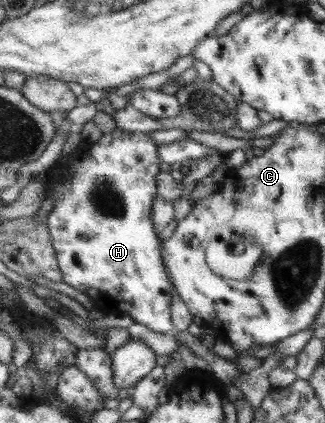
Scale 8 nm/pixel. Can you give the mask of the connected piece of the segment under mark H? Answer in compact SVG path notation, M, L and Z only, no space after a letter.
M115 127L113 132L103 135L96 143L91 143L79 161L69 157L69 161L65 163L71 171L68 174L71 179L63 181L63 187L55 197L53 210L48 213L46 221L63 283L93 299L105 299L113 312L129 315L136 323L145 325L151 331L172 332L173 284L161 255L162 239L155 233L151 220L151 205L157 196L156 175L161 172L158 167L162 163L159 149L151 140L151 135Z

